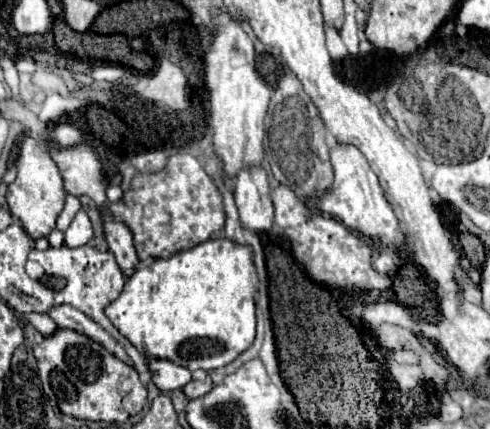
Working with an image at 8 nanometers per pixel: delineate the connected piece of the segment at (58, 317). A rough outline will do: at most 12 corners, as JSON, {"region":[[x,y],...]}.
{"region":[[69,304],[49,314],[61,328],[83,332],[133,366],[119,344],[99,324]]}

